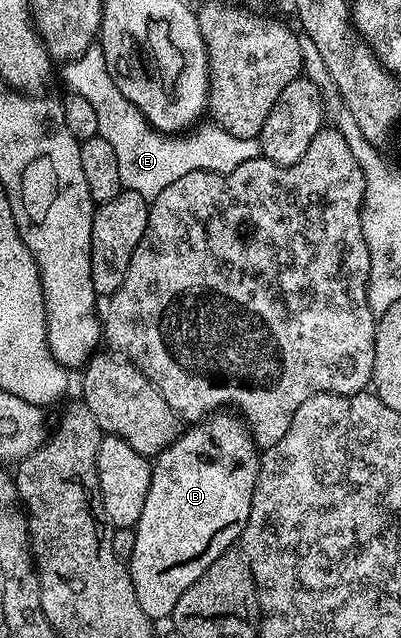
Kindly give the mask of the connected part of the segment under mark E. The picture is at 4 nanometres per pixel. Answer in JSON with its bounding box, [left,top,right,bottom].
[61,43,261,199]

